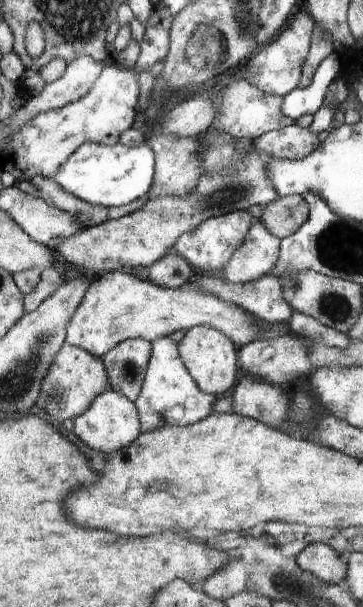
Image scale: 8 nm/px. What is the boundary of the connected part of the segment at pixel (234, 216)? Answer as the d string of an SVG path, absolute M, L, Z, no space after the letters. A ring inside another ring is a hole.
M236 209L216 218L208 218L200 224L200 228L180 236L174 251L184 257L198 273L220 272L228 264L228 260L234 258L232 254L238 252L236 248L240 248L240 244L244 242L253 220L252 214L245 209Z

